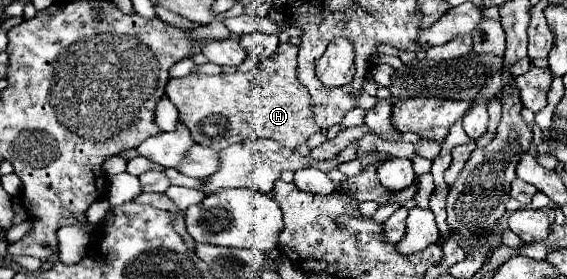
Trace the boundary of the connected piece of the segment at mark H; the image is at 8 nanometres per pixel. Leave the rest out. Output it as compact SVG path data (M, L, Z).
M281 44L277 48L275 58L265 58L257 68L251 72L235 72L235 74L191 74L185 78L171 78L167 84L165 94L179 110L181 122L189 128L195 142L223 150L235 142L241 142L249 136L263 136L271 138L283 146L295 148L307 142L307 138L315 132L319 132L319 126L315 126L313 110L311 110L311 94L309 90L299 82L297 78L297 46Z

